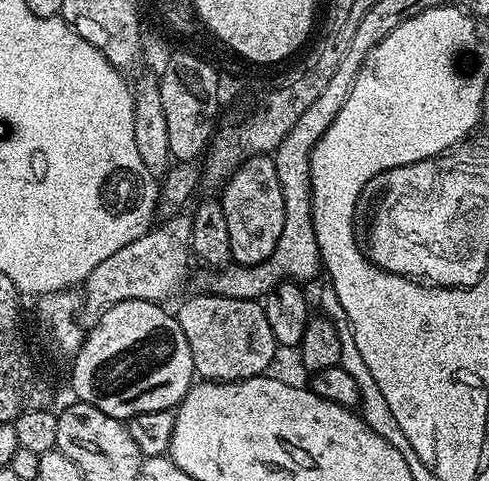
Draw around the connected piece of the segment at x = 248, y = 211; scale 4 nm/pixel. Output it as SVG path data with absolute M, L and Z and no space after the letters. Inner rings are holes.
M268 153L246 157L240 166L226 179L219 194L223 208L223 216L227 216L227 232L231 235L229 257L236 265L254 266L275 252L275 244L279 244L279 236L283 236L285 209L283 208L283 188L279 188L279 172L275 172L275 164Z

